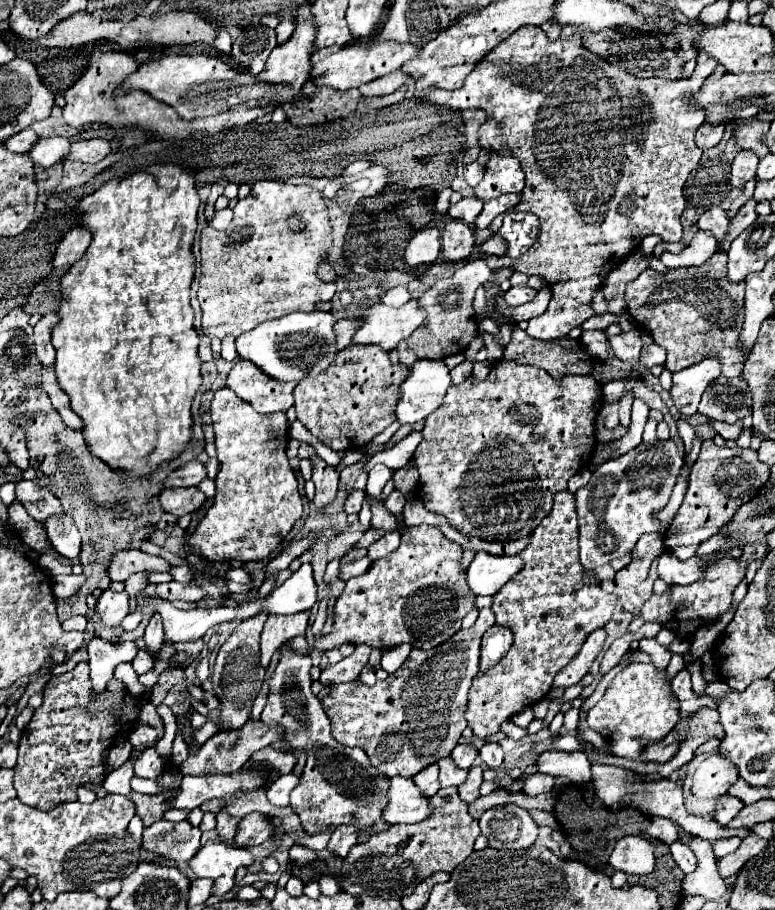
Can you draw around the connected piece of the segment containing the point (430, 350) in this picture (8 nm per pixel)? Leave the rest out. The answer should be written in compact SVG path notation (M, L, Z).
M475 259L465 263L463 267L459 267L451 277L437 281L421 299L419 305L423 309L427 309L427 323L423 323L423 327L415 329L415 333L411 333L407 339L403 339L403 343L397 347L399 349L399 361L403 365L413 365L419 359L445 359L449 355L455 353L463 353L469 343L477 337L477 321L475 321L475 313L473 313L473 297L479 285L487 283L487 281L503 281L510 278L514 270L511 268L499 267L499 269L491 269L483 259Z

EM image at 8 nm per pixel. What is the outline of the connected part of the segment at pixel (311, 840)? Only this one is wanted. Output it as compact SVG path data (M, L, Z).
M315 835L315 836L307 836L299 841L299 844L309 847L309 849L313 849L313 851L323 851L325 847L327 847L327 843L329 843L329 837L331 835Z

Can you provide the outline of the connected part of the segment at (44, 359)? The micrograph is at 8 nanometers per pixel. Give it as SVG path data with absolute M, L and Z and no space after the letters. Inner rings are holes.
M51 341L37 343L37 357L39 357L41 365L45 365L45 367L51 367L55 363L55 349L53 349Z

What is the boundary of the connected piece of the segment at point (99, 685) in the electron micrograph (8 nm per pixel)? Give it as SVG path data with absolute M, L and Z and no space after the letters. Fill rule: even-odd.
M93 637L89 643L89 667L91 667L91 681L93 681L93 695L105 693L105 685L113 679L115 665L123 661L133 661L137 655L137 645L133 641L123 641L119 647L111 645L103 637Z

